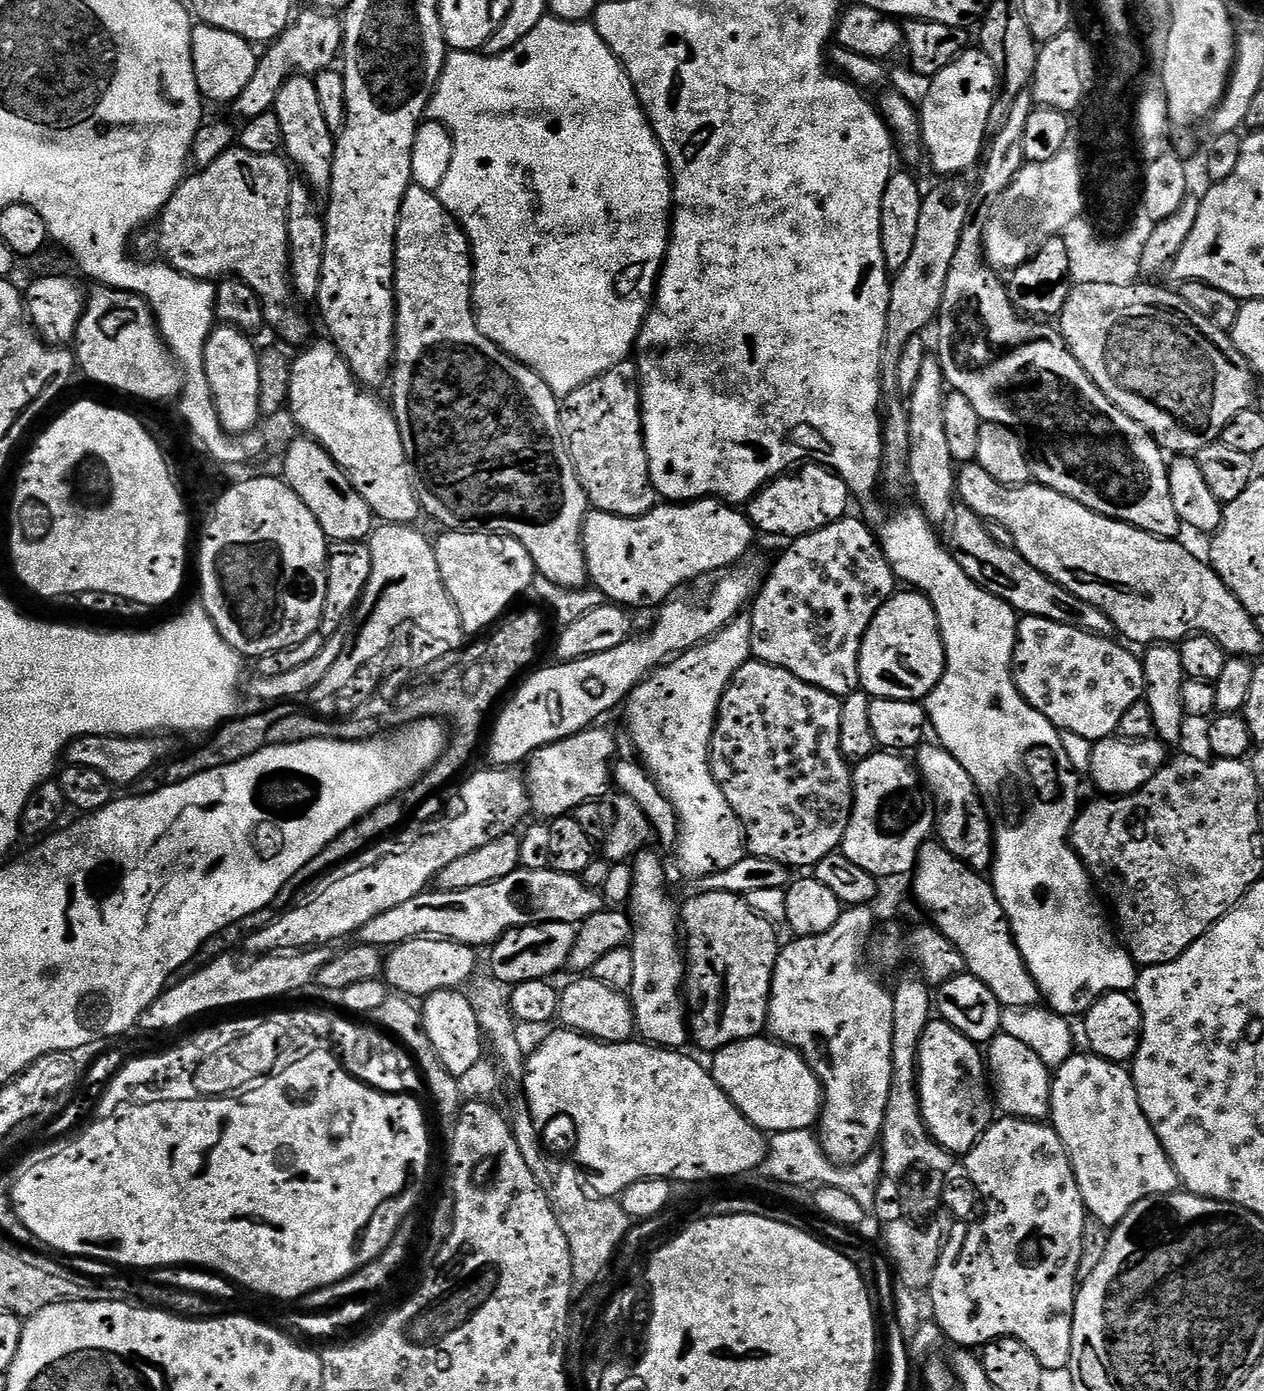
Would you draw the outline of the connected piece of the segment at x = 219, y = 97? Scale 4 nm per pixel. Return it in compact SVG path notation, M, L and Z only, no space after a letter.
M197 23L192 30L192 61L201 97L208 102L213 100L216 104L231 105L235 102L242 90L246 90L246 82L254 78L258 59L255 50L249 41L238 34L230 34L230 30L218 30L209 24Z

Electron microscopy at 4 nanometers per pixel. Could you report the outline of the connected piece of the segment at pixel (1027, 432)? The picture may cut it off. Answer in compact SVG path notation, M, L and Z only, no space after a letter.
M969 222L967 224L962 230L962 238L958 242L958 254L954 254L950 278L946 278L946 290L940 307L938 327L935 329L935 332L937 331L937 350L935 348L935 351L938 353L938 359L944 371L947 387L953 392L966 394L966 398L970 398L970 406L974 406L974 410L978 410L981 421L990 424L1005 424L1007 428L1020 435L1032 465L1035 483L1045 484L1050 490L1058 490L1058 494L1066 494L1066 498L1074 498L1074 502L1082 502L1082 506L1086 506L1103 516L1108 516L1112 520L1121 520L1155 536L1179 537L1181 535L1179 532L1182 531L1182 523L1177 511L1174 510L1174 503L1170 494L1170 478L1168 477L1169 465L1166 463L1166 456L1160 445L1141 424L1134 422L1134 418L1130 418L1122 410L1118 410L1118 406L1114 406L1114 402L1110 402L1110 398L1106 398L1106 394L1101 388L1088 377L1086 370L1082 370L1078 358L1074 358L1074 354L1068 349L1068 343L1064 341L1063 336L1059 334L1032 336L1037 321L1032 318L1025 318L1016 311L1016 307L1012 305L1012 300L1008 296L1007 283L1003 279L1000 281L1001 273L986 263L984 234L985 225L983 223Z

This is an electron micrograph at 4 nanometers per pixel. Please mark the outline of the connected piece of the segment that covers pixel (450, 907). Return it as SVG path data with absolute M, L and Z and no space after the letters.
M517 868L516 871L506 874L506 878L498 878L498 882L490 882L486 886L474 886L470 890L457 892L442 892L426 890L410 902L402 902L402 906L394 906L394 910L386 910L386 914L378 914L378 918L370 918L366 926L362 926L358 933L359 943L374 944L381 950L391 950L397 944L404 944L407 940L449 940L459 944L469 944L480 950L482 946L491 946L504 932L511 928L525 928L531 924L545 924L546 922L566 922L579 925L586 918L601 911L602 896L595 888L587 888L580 876L571 876L554 872L551 868L530 870Z

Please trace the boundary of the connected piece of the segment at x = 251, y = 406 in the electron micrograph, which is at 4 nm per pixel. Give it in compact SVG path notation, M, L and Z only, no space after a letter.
M227 326L213 327L210 338L206 342L204 351L204 369L206 378L210 382L210 390L214 398L214 406L218 410L218 418L227 432L233 436L243 437L243 432L248 432L261 423L262 415L259 406L259 356L258 348L252 345L253 337L246 332L240 332L236 328Z

